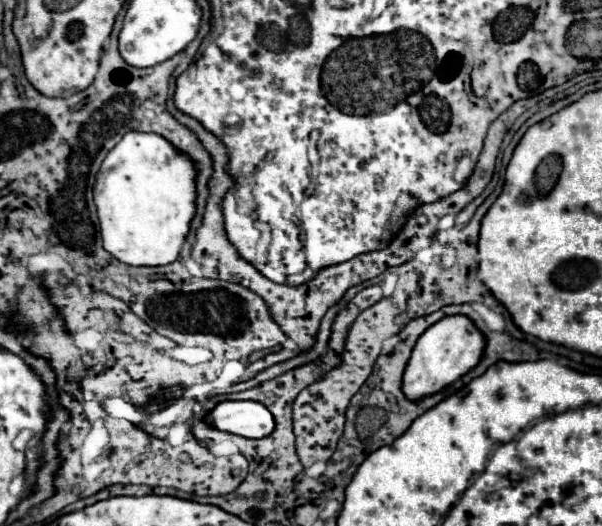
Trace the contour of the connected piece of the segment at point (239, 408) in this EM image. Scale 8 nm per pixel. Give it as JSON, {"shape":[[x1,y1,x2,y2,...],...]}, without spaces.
{"shape":[[223,401,207,417,207,423,219,431,251,439,269,437,275,429,273,415,257,401]]}

